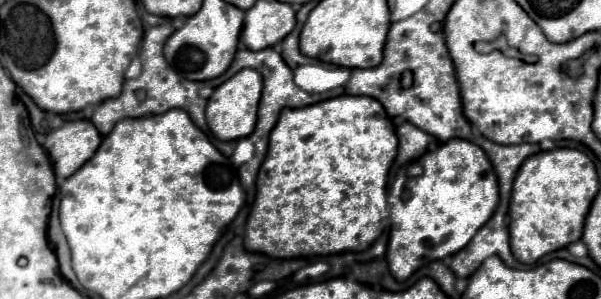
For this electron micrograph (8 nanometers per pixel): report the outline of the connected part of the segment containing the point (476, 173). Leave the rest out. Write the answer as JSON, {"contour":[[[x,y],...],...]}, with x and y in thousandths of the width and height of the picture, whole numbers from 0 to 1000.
{"contour":[[[749,465],[745,478],[732,485],[725,505],[705,512],[692,552],[699,552],[699,579],[682,585],[682,552],[672,552],[662,572],[662,592],[646,632],[646,669],[652,692],[649,719],[649,806],[642,839],[642,873],[652,920],[662,940],[679,933],[696,893],[715,873],[739,866],[745,853],[762,846],[789,786],[792,773],[819,726],[829,686],[829,605],[825,579],[809,525],[809,512],[772,465]]]}

